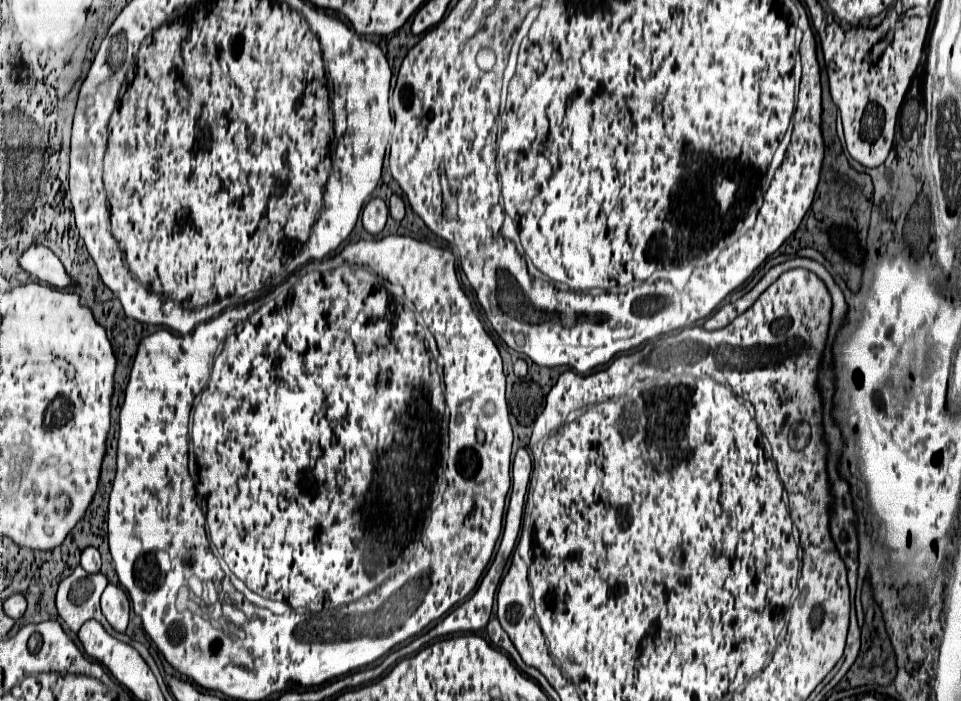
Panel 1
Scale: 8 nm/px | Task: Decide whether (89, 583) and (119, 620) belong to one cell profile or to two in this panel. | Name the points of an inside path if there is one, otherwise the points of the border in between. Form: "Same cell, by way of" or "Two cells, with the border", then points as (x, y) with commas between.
Two cells, with the border (109, 584), (108, 586), (106, 586), (104, 593), (101, 595), (101, 611), (109, 623)

